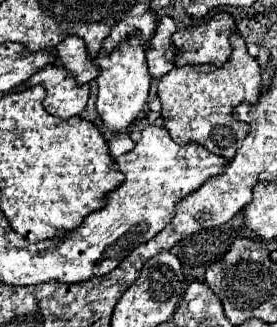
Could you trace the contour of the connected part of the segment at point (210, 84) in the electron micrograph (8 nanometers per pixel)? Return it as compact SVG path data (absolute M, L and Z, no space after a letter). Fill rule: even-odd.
M233 34L229 40L233 54L221 68L209 64L181 66L167 72L157 84L157 96L163 106L161 116L171 138L177 144L201 144L209 152L227 160L235 156L237 148L241 148L241 140L245 140L249 134L249 124L233 120L233 108L241 102L255 102L261 96L261 74L257 60L247 54L241 34Z

